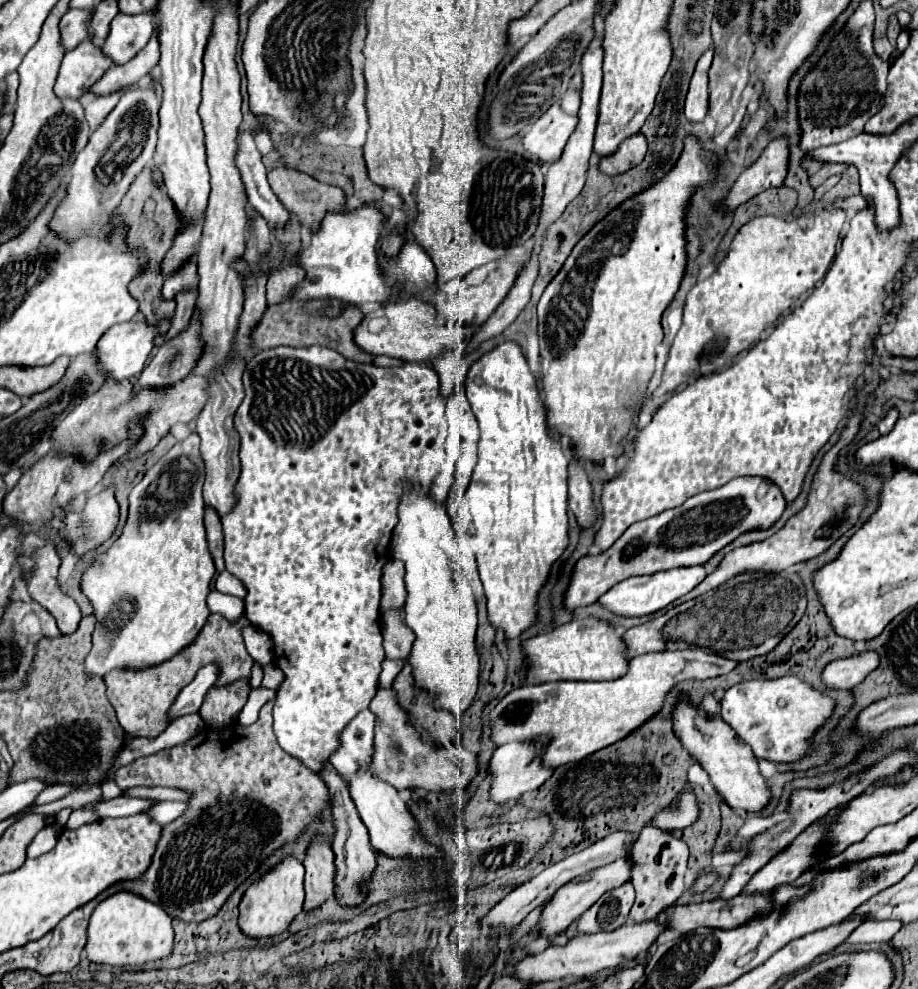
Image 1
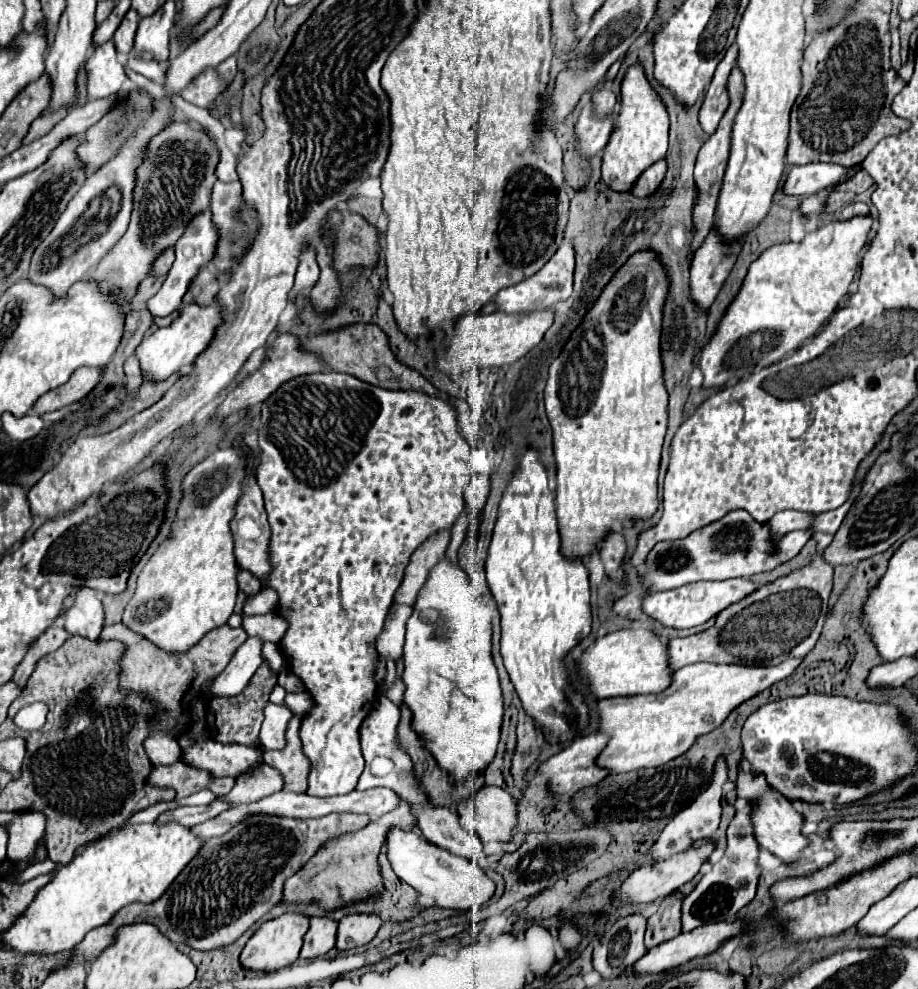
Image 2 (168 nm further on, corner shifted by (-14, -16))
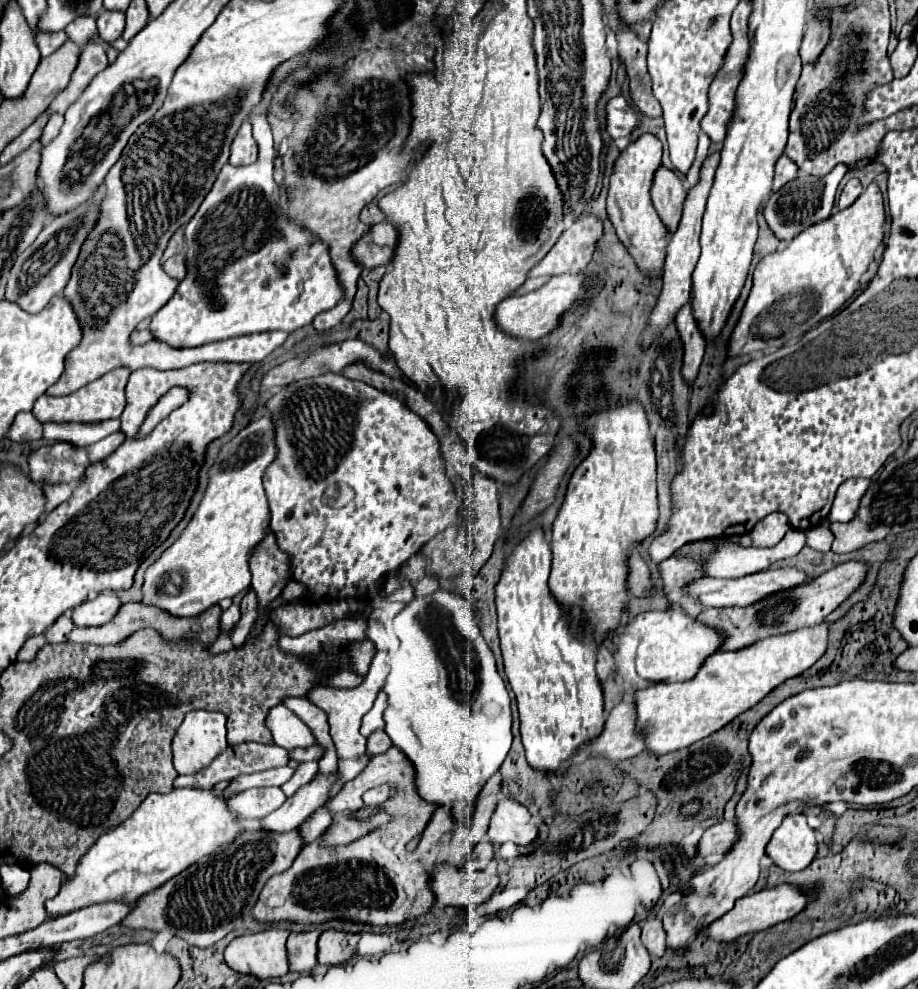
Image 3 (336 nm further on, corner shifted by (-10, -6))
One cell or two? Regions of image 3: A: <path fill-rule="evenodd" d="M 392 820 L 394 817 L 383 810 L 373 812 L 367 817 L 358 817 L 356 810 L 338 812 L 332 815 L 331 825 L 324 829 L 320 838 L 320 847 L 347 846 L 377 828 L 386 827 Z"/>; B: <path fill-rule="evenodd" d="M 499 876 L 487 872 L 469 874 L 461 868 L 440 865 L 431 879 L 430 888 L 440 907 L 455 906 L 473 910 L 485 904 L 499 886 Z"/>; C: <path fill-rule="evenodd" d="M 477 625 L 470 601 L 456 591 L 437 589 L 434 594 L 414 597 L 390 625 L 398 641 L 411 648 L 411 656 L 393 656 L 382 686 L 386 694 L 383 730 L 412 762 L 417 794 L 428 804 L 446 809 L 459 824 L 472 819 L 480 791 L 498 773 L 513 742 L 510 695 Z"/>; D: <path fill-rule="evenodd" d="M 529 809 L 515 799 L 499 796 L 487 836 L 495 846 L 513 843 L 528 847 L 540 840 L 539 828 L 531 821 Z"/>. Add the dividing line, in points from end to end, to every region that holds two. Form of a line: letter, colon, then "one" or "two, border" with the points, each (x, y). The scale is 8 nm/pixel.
A: one
B: one
C: one
D: one

